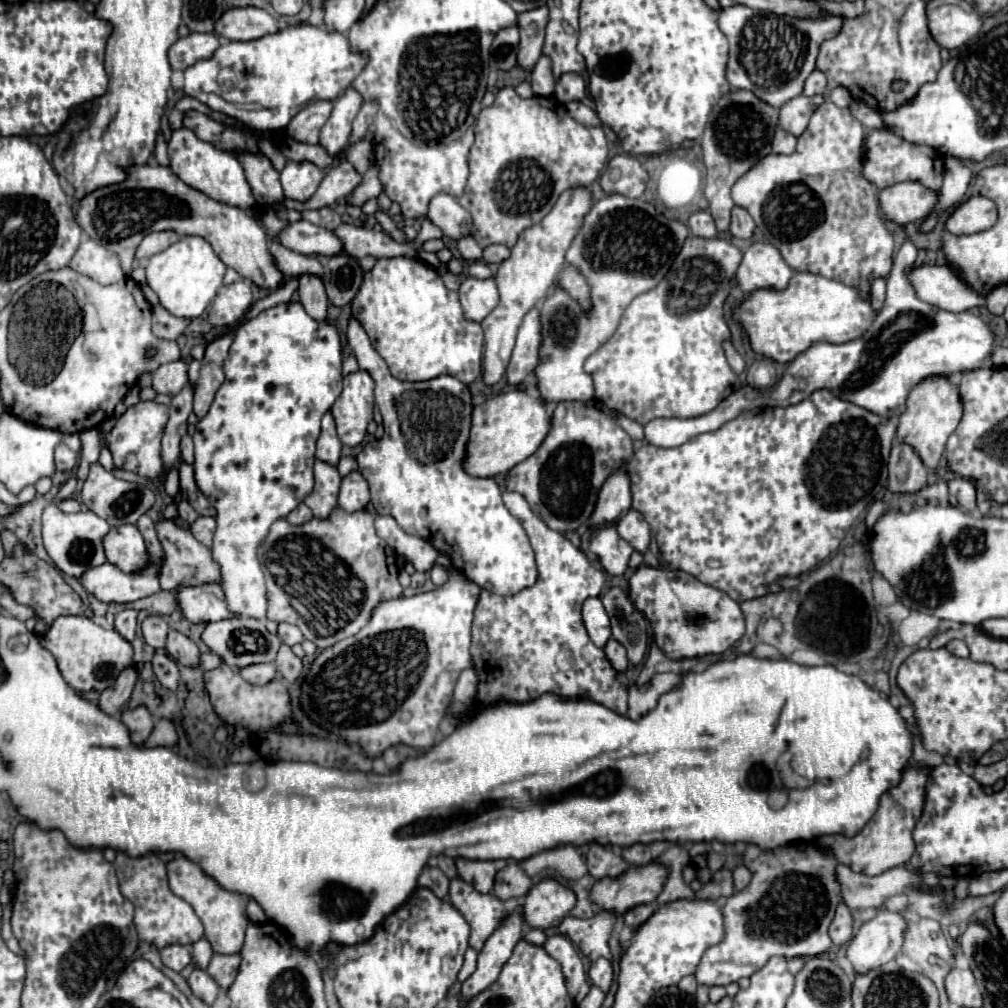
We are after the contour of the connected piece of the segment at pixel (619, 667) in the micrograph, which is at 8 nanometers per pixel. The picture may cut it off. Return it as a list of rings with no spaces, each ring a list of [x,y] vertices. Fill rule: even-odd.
[[[610,639],[604,647],[604,653],[608,657],[608,661],[612,663],[612,667],[618,671],[618,673],[624,673],[628,669],[628,657],[626,657],[626,651],[624,647],[620,647],[620,643],[616,643],[614,639]]]

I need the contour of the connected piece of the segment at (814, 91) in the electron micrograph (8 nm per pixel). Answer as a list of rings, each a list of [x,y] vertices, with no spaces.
[[[816,69],[816,71],[806,79],[806,83],[804,83],[804,93],[806,93],[806,95],[820,95],[820,93],[826,93],[826,87],[828,87],[826,75]]]

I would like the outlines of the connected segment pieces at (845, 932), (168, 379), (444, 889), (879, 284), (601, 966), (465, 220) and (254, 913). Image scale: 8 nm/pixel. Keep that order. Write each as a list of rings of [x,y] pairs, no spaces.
[[[840,903],[836,909],[836,917],[830,925],[830,935],[834,945],[842,945],[852,939],[852,913],[844,903]]]
[[[172,361],[166,365],[160,365],[154,371],[154,379],[152,379],[152,389],[156,393],[164,393],[164,395],[176,395],[182,391],[182,387],[188,383],[188,369],[184,361]]]
[[[426,867],[424,873],[420,875],[418,879],[418,885],[420,887],[426,887],[426,889],[432,889],[432,893],[440,899],[444,899],[448,895],[448,887],[450,887],[450,881],[448,877],[438,869],[438,867]]]
[[[876,278],[871,283],[871,301],[872,306],[877,311],[883,307],[886,296],[886,280],[882,278]]]
[[[608,959],[594,961],[588,975],[596,987],[600,987],[604,993],[608,993],[610,985],[612,985],[612,977],[614,977],[614,971],[612,971],[612,965]]]
[[[436,195],[428,207],[428,219],[442,229],[444,235],[452,239],[460,239],[470,233],[472,219],[468,211],[464,211],[456,197],[452,195]]]
[[[250,901],[248,907],[246,907],[246,915],[252,923],[264,923],[266,921],[266,915],[262,911],[262,907],[256,903],[256,901]]]

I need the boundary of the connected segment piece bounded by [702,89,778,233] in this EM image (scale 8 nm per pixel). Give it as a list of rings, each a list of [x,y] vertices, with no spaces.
[[[730,89],[712,109],[706,129],[704,129],[704,137],[702,137],[702,151],[704,151],[704,165],[708,169],[706,173],[706,199],[710,201],[710,213],[716,221],[716,227],[720,233],[728,231],[730,225],[730,213],[734,209],[734,201],[732,201],[732,187],[734,183],[748,173],[760,159],[764,159],[766,155],[772,153],[772,139],[774,133],[778,129],[778,109],[764,103],[762,99],[758,99],[752,91],[748,89]]]

